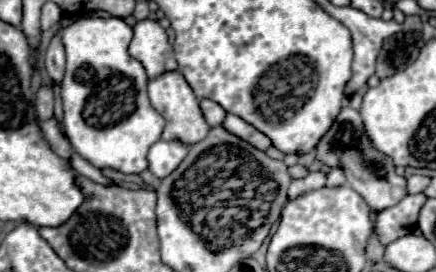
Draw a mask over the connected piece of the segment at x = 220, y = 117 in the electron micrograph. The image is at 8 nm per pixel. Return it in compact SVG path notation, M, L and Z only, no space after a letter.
M201 100L201 110L203 110L203 116L209 122L209 126L221 126L227 116L227 112L213 100Z

